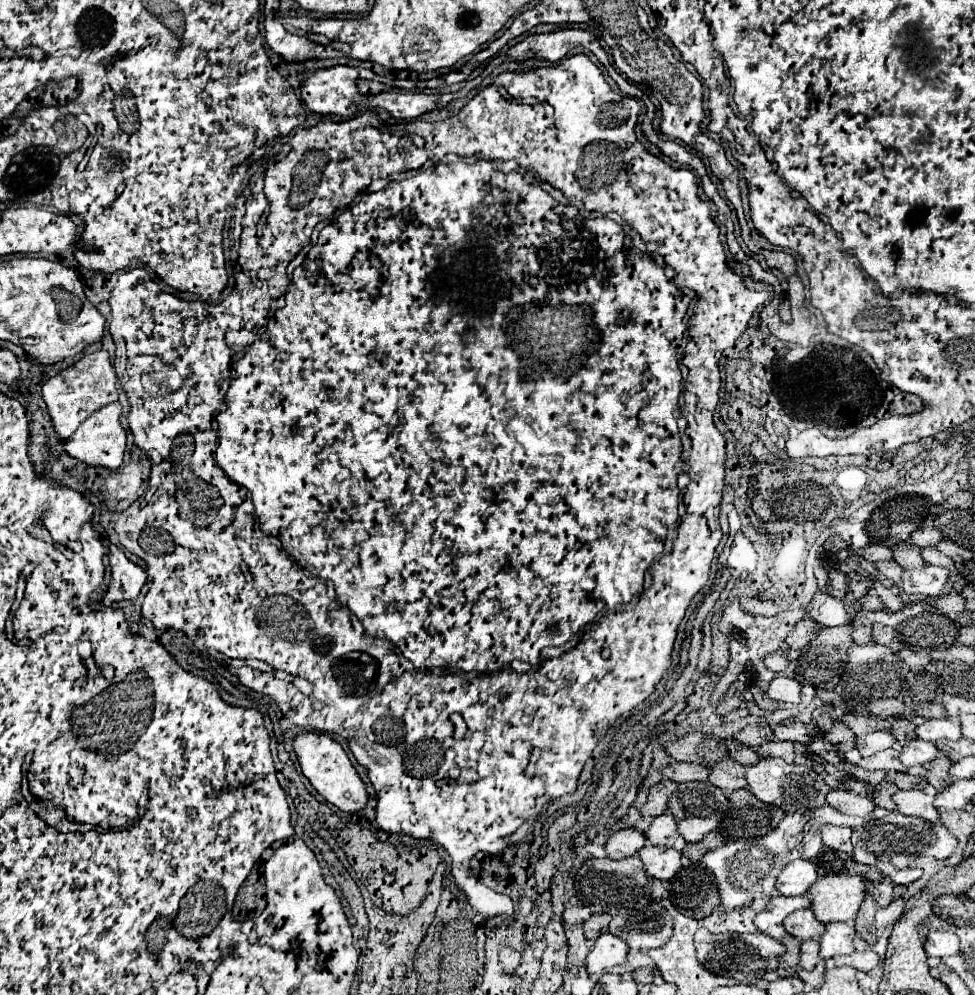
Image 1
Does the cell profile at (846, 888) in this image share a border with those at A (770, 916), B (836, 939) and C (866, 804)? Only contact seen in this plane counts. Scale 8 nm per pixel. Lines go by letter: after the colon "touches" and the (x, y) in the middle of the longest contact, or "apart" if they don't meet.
A: touches (809, 899)
B: touches (839, 921)
C: apart

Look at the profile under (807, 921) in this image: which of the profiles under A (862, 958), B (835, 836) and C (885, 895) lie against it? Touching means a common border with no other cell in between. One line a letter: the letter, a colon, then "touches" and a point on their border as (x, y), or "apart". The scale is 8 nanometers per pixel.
A: apart
B: apart
C: apart

